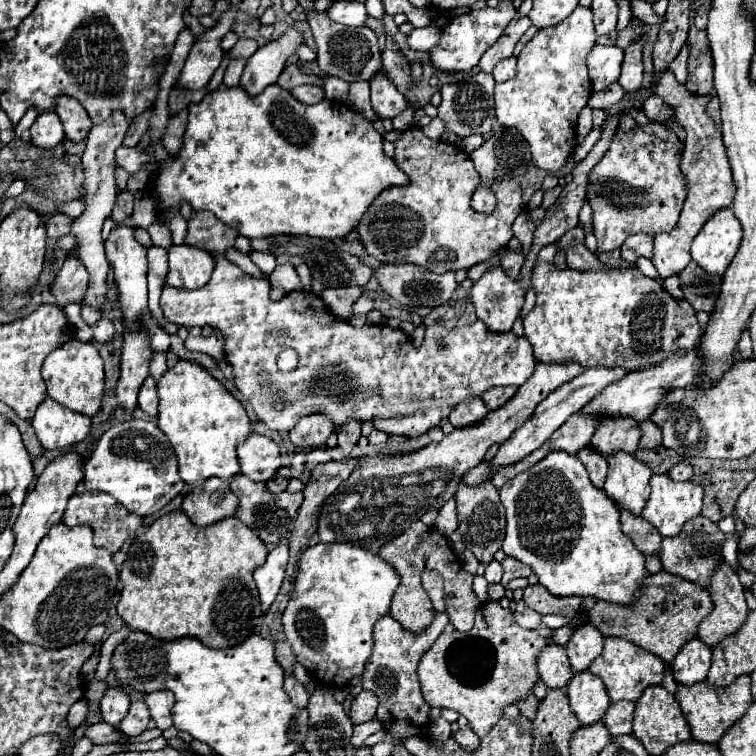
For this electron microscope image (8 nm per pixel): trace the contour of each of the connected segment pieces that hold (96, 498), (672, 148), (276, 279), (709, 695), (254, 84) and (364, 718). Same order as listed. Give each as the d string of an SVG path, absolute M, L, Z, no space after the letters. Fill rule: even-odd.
M89 491L89 493L81 493L81 495L73 495L67 503L65 515L63 515L63 523L65 525L73 525L73 523L85 523L93 529L95 537L95 545L97 547L105 547L109 553L115 553L121 549L123 541L137 531L137 527L143 523L143 519L135 513L129 513L121 503L117 503L113 497L109 497L107 493L101 491Z
M661 123L637 125L629 131L617 129L609 149L605 151L605 157L601 157L601 161L589 173L587 201L593 207L593 231L597 237L599 251L619 249L623 241L633 233L641 235L669 233L677 225L679 211L685 201L685 179L679 169L679 159L681 159L679 147L681 141L677 139L677 135Z
M290 263L277 265L273 273L270 274L269 281L271 286L281 287L287 293L302 289L302 283L299 276Z
M749 675L737 677L737 681L733 681L733 685L727 685L727 687L715 687L715 685L709 685L707 681L691 685L691 687L677 685L675 697L677 697L677 703L681 705L681 711L689 723L689 727L691 727L693 739L707 741L707 743L717 743L721 739L721 735L725 733L725 729L731 727L733 721L743 717L743 713L747 711L747 707L753 701Z
M289 27L279 39L267 43L265 49L261 49L261 55L251 55L251 57L247 59L245 71L243 71L243 75L241 75L241 87L245 87L247 93L251 93L251 95L261 93L267 85L271 85L271 83L277 81L277 77L279 77L281 69L285 67L287 59L289 59L301 45L303 45L303 33L301 33L299 29L295 29L295 27Z
M363 689L363 691L355 697L355 701L353 701L353 705L351 705L351 713L349 713L349 715L351 715L351 721L353 721L355 725L367 723L369 719L375 717L377 705L379 705L377 695L371 693L371 691L367 691L367 689Z

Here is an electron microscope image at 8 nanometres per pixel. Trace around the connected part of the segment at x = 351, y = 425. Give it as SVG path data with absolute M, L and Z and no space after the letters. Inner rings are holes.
M345 421L345 425L341 425L341 429L337 429L335 433L339 437L339 449L343 451L343 457L349 457L353 445L361 435L361 421Z

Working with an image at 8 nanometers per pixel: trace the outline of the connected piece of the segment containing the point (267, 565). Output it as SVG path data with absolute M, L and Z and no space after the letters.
M279 543L269 551L267 561L253 571L257 589L259 589L263 615L267 613L267 609L271 607L271 603L275 601L275 597L281 589L281 583L285 577L285 567L287 567L287 557L289 557L289 547L285 543Z

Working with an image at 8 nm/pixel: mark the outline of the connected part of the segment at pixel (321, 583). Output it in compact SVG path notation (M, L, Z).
M317 543L307 547L299 559L295 589L283 613L283 633L289 639L297 661L325 687L343 687L355 675L361 675L373 647L373 625L379 617L389 613L391 597L397 585L399 577L395 569L367 549L349 543Z

